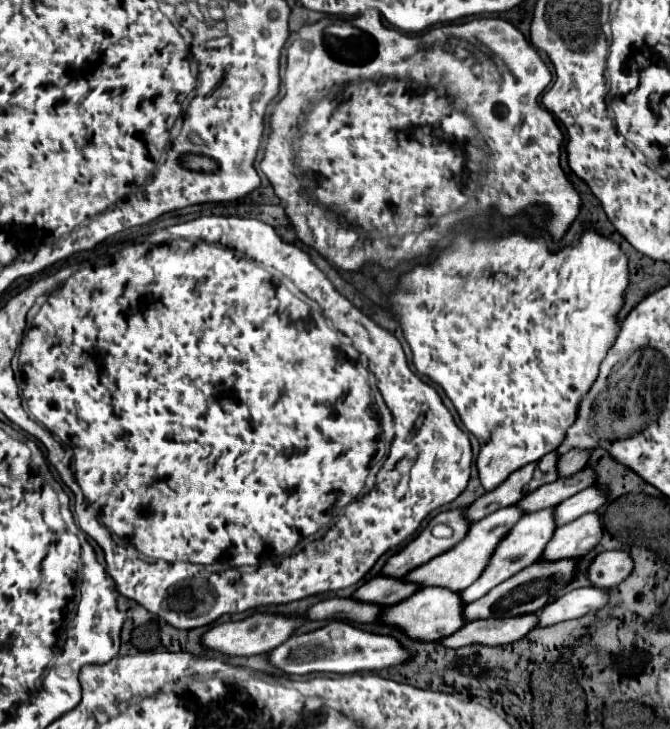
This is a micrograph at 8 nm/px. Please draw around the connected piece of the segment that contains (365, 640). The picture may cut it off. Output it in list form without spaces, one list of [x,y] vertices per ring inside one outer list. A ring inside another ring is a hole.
[[[331,620],[327,626],[313,630],[309,634],[291,636],[281,646],[267,652],[267,660],[271,666],[279,668],[285,674],[295,674],[295,676],[305,676],[315,672],[355,674],[363,670],[381,670],[403,664],[409,656],[411,654],[393,636],[363,632],[351,626],[349,622],[339,622],[339,620]]]

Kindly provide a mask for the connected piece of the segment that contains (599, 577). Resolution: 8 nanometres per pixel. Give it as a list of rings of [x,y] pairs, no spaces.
[[[599,552],[587,568],[587,578],[597,588],[611,588],[623,582],[633,570],[633,560],[627,552]]]

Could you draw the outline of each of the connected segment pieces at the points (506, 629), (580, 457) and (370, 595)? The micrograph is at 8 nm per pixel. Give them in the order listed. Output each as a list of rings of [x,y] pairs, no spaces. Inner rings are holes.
[[[531,614],[515,616],[515,618],[489,618],[489,620],[475,620],[465,624],[457,634],[451,634],[449,640],[443,640],[441,644],[445,648],[463,648],[471,644],[483,644],[483,646],[501,646],[511,644],[519,638],[523,638],[531,628],[537,626],[537,618]]]
[[[571,450],[565,456],[561,456],[557,462],[559,478],[567,478],[567,476],[573,476],[575,472],[583,470],[589,456],[591,456],[591,452],[587,452],[587,450]]]
[[[375,576],[369,582],[365,582],[363,586],[359,586],[351,598],[357,602],[373,602],[379,606],[391,606],[391,604],[397,604],[397,602],[409,598],[417,590],[419,588],[409,582],[389,578],[389,576]]]

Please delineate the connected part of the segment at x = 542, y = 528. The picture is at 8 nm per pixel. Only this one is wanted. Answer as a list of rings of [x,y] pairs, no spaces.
[[[553,508],[547,510],[539,510],[533,514],[523,514],[521,520],[509,530],[509,534],[499,542],[497,550],[493,552],[493,558],[489,558],[489,566],[485,566],[485,570],[481,572],[481,578],[477,578],[477,582],[473,582],[473,586],[465,588],[461,592],[461,602],[469,604],[479,600],[481,596],[485,596],[491,588],[495,588],[497,584],[505,582],[507,578],[515,576],[517,572],[521,572],[523,568],[527,568],[529,564],[537,562],[537,558],[543,554],[545,544],[551,540],[555,530],[555,520],[553,520]]]

